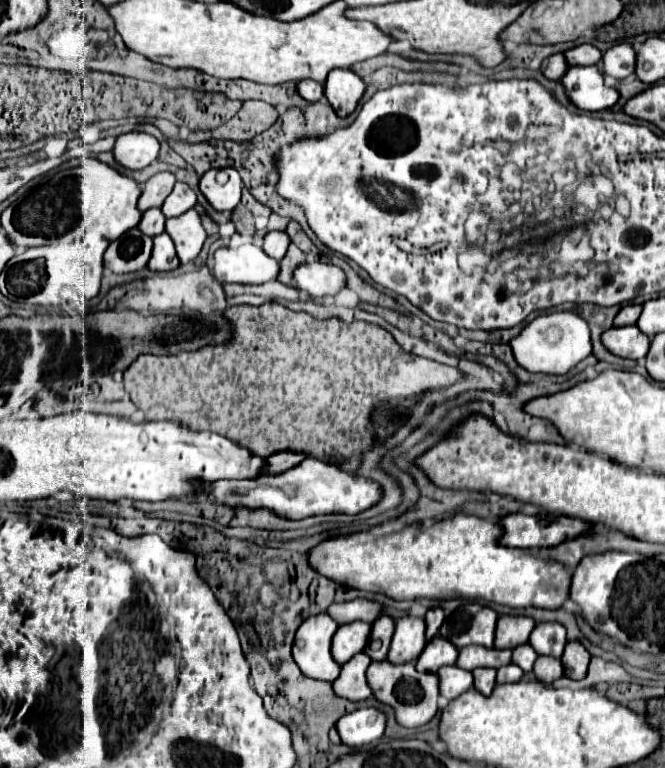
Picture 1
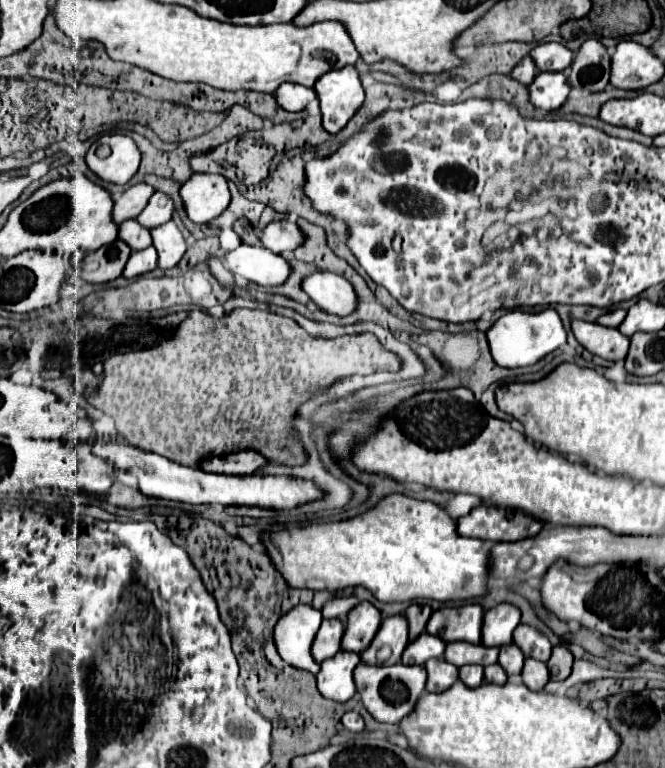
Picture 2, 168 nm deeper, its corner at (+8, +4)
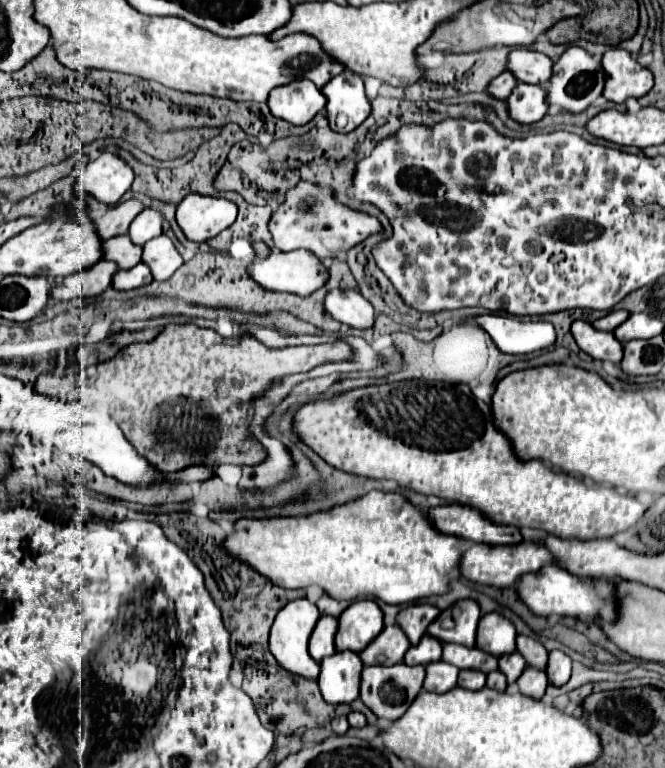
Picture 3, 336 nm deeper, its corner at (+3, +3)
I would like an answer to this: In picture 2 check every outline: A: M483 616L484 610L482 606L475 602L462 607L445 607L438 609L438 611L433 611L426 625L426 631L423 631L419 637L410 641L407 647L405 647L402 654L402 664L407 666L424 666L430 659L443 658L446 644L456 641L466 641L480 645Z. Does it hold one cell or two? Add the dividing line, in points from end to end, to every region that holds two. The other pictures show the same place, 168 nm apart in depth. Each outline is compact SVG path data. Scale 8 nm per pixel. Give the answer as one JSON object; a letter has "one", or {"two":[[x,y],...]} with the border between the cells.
{"A":{"two":[[425,632],[438,636],[446,643]]}}

